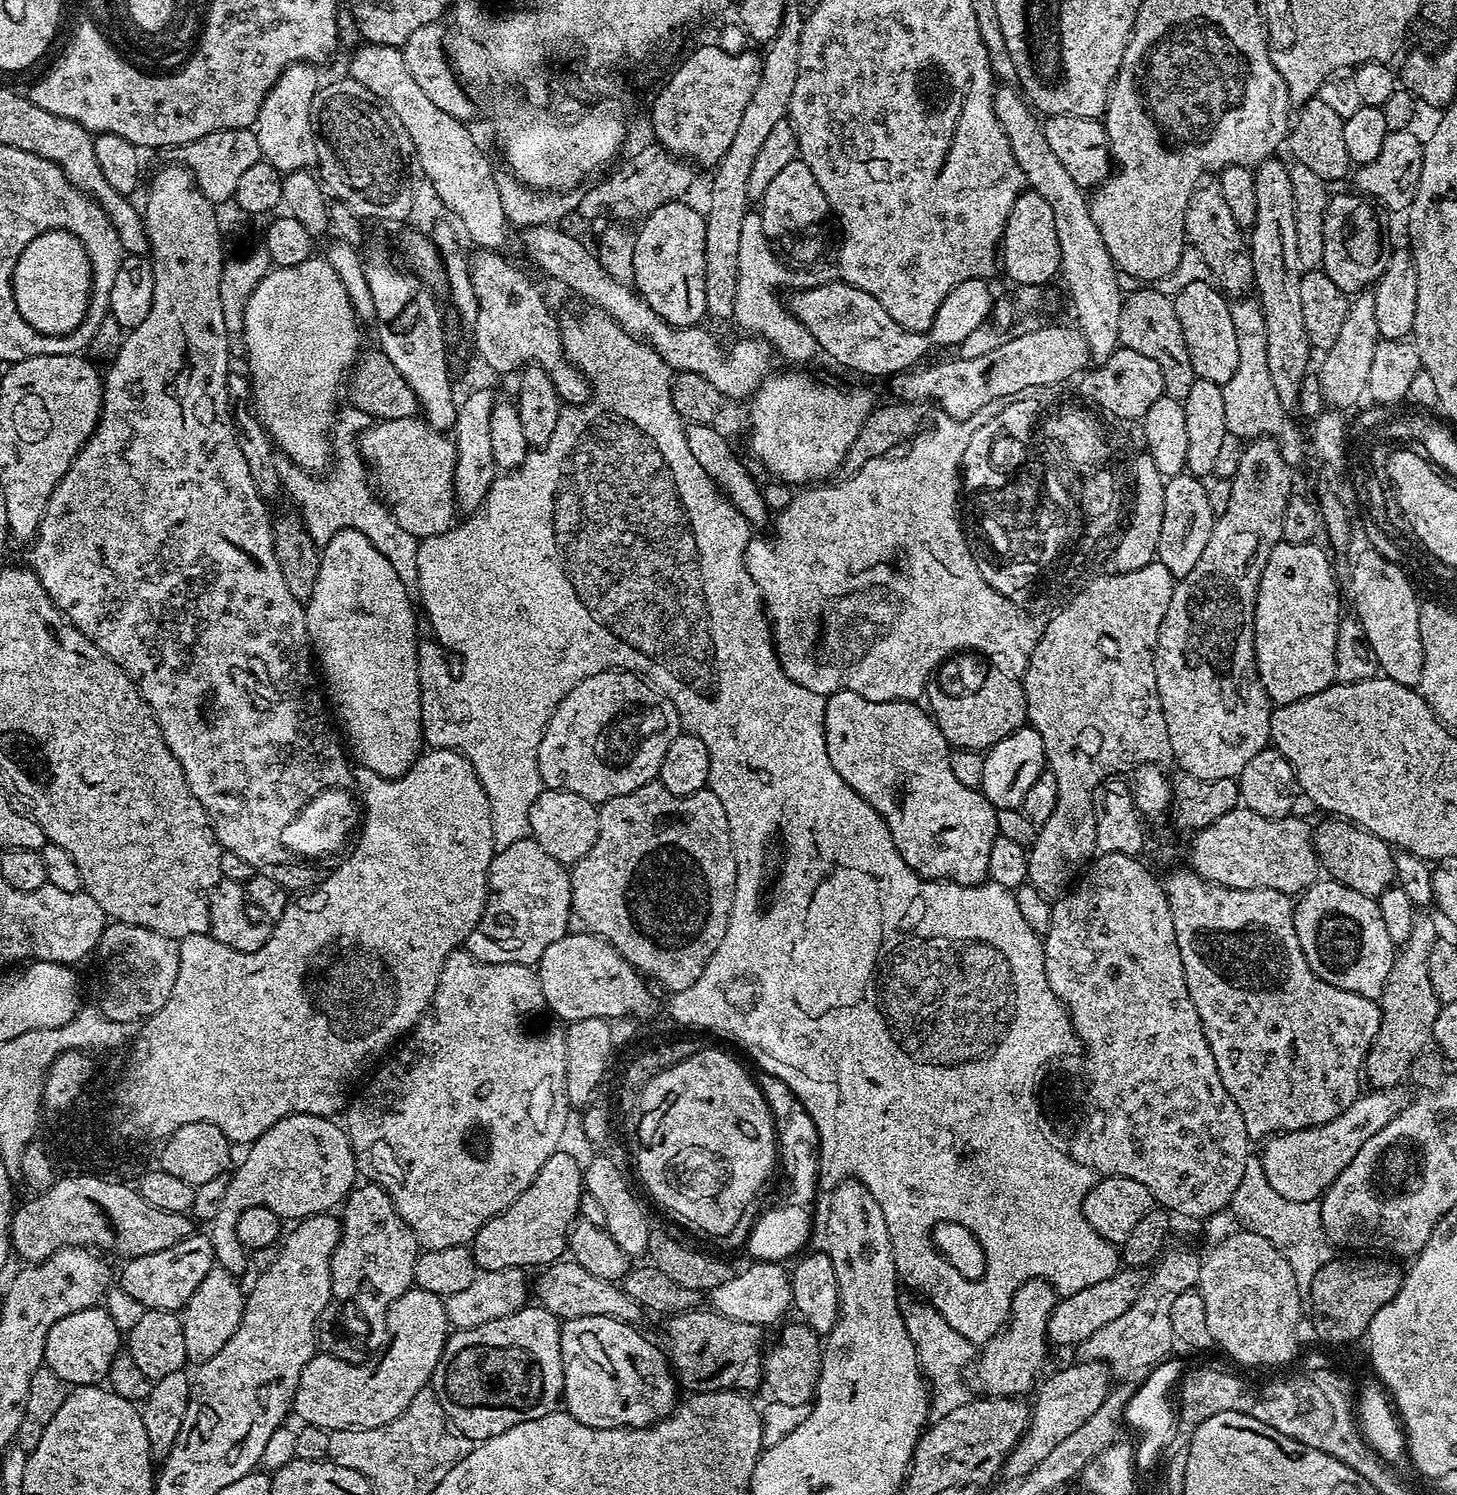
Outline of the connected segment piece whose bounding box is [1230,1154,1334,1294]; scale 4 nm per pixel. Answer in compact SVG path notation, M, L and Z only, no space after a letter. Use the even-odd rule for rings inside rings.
M1249 1155L1246 1170L1242 1173L1242 1182L1238 1182L1238 1190L1234 1190L1230 1212L1244 1223L1241 1225L1247 1231L1266 1238L1279 1250L1282 1258L1290 1262L1290 1270L1294 1270L1294 1278L1301 1293L1310 1292L1315 1274L1333 1259L1334 1245L1324 1229L1319 1203L1315 1200L1291 1201L1278 1194L1266 1178L1266 1170L1259 1155Z

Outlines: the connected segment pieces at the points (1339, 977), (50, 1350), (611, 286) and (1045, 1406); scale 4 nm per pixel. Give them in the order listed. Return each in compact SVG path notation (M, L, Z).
M1331 878L1317 879L1316 883L1305 888L1295 901L1294 930L1298 930L1298 946L1302 946L1306 962L1310 962L1310 970L1314 970L1314 974L1318 974L1322 982L1330 982L1330 986L1338 986L1362 998L1379 1001L1388 985L1397 949L1390 942L1390 934L1382 922L1382 910L1373 897L1358 894L1358 890L1350 890L1350 886L1339 884Z
M103 1306L78 1310L74 1314L66 1314L66 1318L54 1322L50 1326L50 1334L46 1334L46 1350L44 1351L44 1364L58 1378L69 1386L96 1386L107 1377L114 1358L122 1348L122 1333L118 1326L114 1326L114 1318Z
M555 224L530 225L519 234L520 244L524 252L549 276L560 284L565 284L572 292L577 292L589 303L599 308L601 312L608 313L613 322L620 328L649 344L659 354L669 369L676 372L693 372L702 374L702 378L710 378L714 386L725 398L732 396L751 397L752 393L760 387L765 376L769 375L772 364L773 349L768 341L759 338L744 338L736 340L732 348L724 349L704 326L690 328L675 328L665 322L641 298L635 287L629 286L625 281L616 280L600 265L599 255L592 252L576 236L563 232L563 227Z
M1098 1360L1087 1362L1075 1362L1069 1368L1064 1368L1061 1372L1056 1372L1048 1381L1039 1385L1036 1396L1036 1408L1031 1409L1028 1429L1024 1431L1024 1436L1014 1446L1014 1450L1006 1458L1003 1475L1008 1478L1019 1478L1030 1474L1038 1462L1044 1461L1058 1446L1058 1442L1063 1442L1068 1435L1074 1434L1098 1406L1108 1397L1110 1383L1110 1369L1107 1364L1101 1364Z

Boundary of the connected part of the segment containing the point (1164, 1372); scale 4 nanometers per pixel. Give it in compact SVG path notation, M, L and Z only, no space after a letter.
M1168 1358L1155 1365L1148 1373L1146 1382L1140 1382L1137 1390L1124 1410L1125 1423L1138 1434L1138 1442L1134 1448L1134 1459L1139 1471L1150 1469L1159 1463L1164 1449L1176 1436L1178 1419L1174 1400L1170 1398L1170 1390L1179 1383L1186 1370L1186 1364L1178 1358Z

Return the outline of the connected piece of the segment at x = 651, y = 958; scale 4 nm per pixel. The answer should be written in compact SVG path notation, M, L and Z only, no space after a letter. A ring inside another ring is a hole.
M658 782L647 784L646 786L638 786L638 790L634 790L630 794L622 794L618 798L610 798L599 805L598 811L598 838L594 842L594 846L590 846L590 850L581 858L577 864L571 865L570 875L572 878L572 910L575 919L581 920L583 927L591 932L594 936L600 936L606 943L612 944L614 950L618 950L618 954L622 954L622 958L626 958L626 962L630 962L630 966L634 966L637 972L645 977L657 980L662 987L668 991L668 994L675 994L686 990L690 986L694 986L694 982L698 982L698 978L702 978L702 970L706 966L706 962L714 954L714 950L718 950L718 942L722 942L722 938L726 934L726 926L730 922L730 906L734 906L734 882L736 881L736 863L734 862L734 846L730 842L730 826L726 822L726 810L722 810L722 802L718 802L718 798L710 790L695 792L689 796L679 796L678 794L670 794L670 790L666 790L666 786L662 786Z

